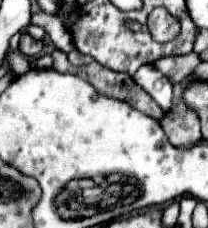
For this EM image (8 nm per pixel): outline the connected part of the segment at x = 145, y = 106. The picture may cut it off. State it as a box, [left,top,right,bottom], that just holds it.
[54,50,164,120]

